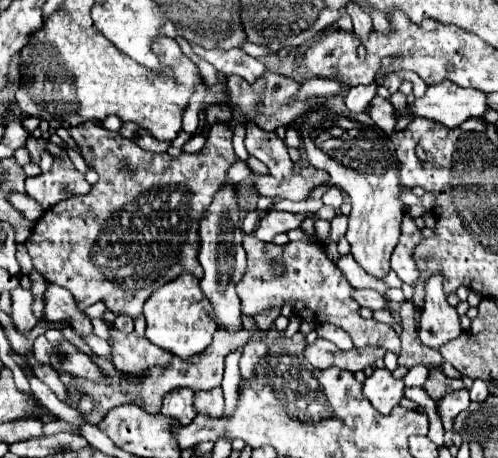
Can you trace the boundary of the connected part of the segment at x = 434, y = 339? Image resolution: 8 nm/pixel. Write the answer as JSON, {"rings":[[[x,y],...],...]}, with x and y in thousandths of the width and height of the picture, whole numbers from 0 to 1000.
{"rings":[[[871,594],[859,607],[851,633],[855,664],[843,690],[843,742],[847,751],[880,764],[888,751],[916,738],[928,725],[924,694],[920,681],[896,655],[888,629],[888,594]]]}

